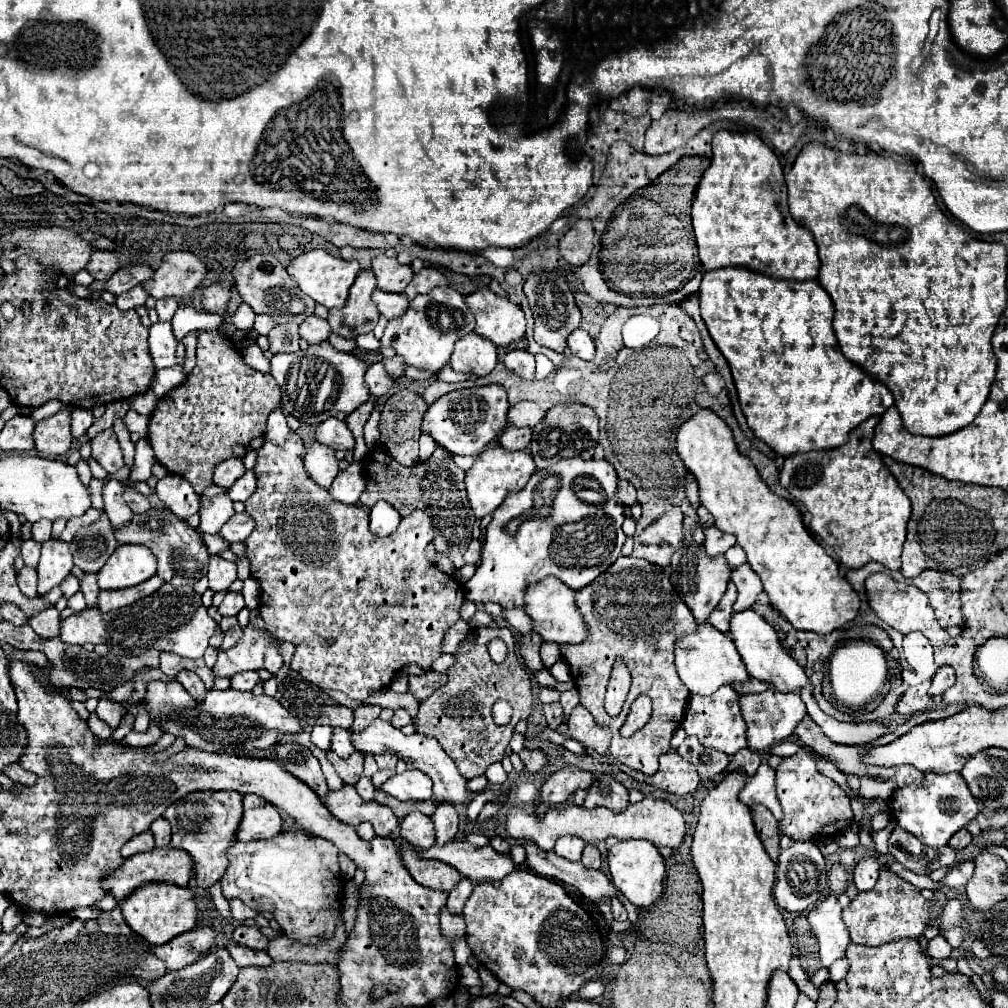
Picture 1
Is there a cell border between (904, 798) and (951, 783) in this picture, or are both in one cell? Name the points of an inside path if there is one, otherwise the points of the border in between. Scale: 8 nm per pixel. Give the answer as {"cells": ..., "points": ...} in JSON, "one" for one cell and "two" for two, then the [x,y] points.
{"cells":"one","points":[[929,800]]}

